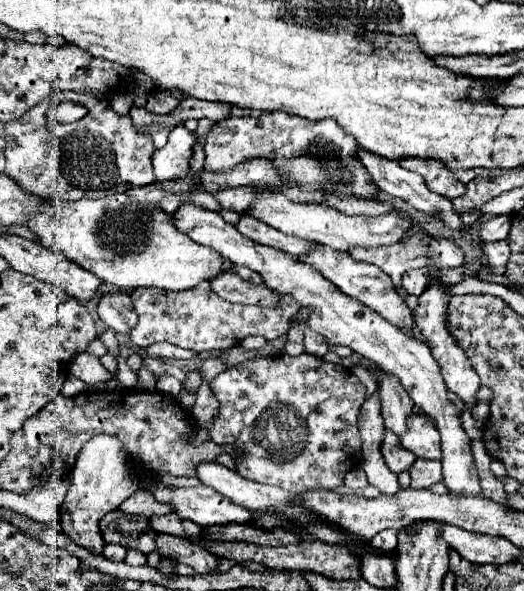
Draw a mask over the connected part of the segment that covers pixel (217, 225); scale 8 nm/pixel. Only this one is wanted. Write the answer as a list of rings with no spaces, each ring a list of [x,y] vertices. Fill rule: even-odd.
[[[183,204],[173,212],[173,224],[187,234],[193,242],[203,244],[215,252],[219,252],[225,260],[233,266],[241,264],[249,270],[263,276],[263,282],[279,292],[279,294],[293,294],[301,306],[309,308],[307,326],[321,336],[327,338],[329,344],[349,346],[353,352],[361,354],[363,358],[377,364],[385,374],[393,374],[403,384],[405,392],[409,392],[415,406],[421,408],[423,414],[435,420],[437,430],[441,432],[441,450],[443,450],[443,484],[449,488],[453,496],[481,496],[481,486],[477,478],[475,458],[471,452],[471,438],[461,426],[461,410],[449,400],[449,390],[441,378],[441,368],[433,358],[429,346],[417,338],[407,338],[397,326],[389,324],[377,312],[369,310],[361,302],[345,296],[339,292],[331,282],[327,282],[317,270],[307,264],[297,262],[295,256],[289,256],[281,250],[273,250],[269,246],[257,244],[245,238],[233,224],[225,222],[217,212],[195,206]]]

